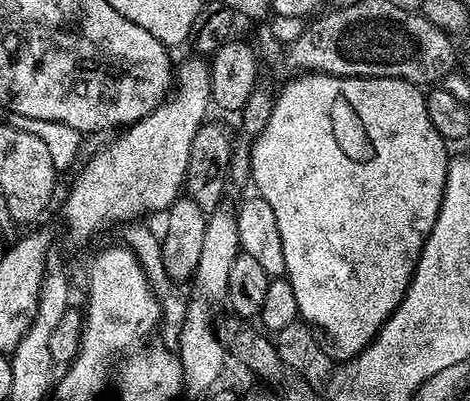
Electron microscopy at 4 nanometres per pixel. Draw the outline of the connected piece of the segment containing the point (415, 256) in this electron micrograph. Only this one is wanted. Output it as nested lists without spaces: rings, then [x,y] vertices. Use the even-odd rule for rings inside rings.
[[[299,73],[292,83],[287,83],[275,97],[273,117],[269,125],[255,138],[251,145],[251,178],[254,190],[273,208],[277,216],[277,229],[281,229],[281,246],[285,248],[286,279],[293,285],[293,294],[297,297],[299,319],[311,324],[319,336],[323,352],[332,361],[352,359],[361,349],[371,344],[385,325],[385,321],[397,309],[405,297],[408,285],[415,272],[421,249],[437,221],[441,209],[445,177],[447,176],[448,140],[433,129],[427,112],[427,96],[416,84],[404,79],[358,79],[357,77],[337,77],[336,75],[317,75]]]

